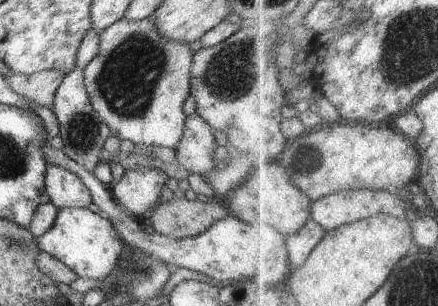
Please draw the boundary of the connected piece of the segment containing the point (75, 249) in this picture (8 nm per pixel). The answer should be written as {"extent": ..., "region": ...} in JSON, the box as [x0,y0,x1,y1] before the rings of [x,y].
{"extent":[36,208,125,281],"region":[[[62,208],[52,227],[42,236],[36,238],[38,248],[49,256],[60,260],[76,276],[90,280],[103,281],[114,269],[118,269],[118,261],[125,244],[110,220],[104,214],[94,214],[84,208]]]}

